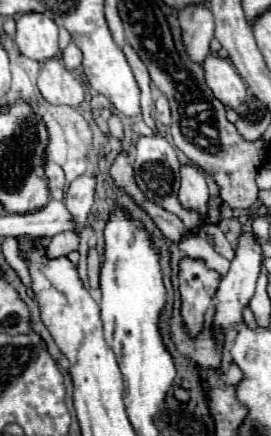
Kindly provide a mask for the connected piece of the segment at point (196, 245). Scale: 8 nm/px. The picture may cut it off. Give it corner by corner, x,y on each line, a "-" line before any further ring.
190,233
184,241
180,241
178,247
182,249
182,253
184,253
186,257
206,263
206,267
208,267
208,269
214,269
216,273
220,273
220,277
224,277
224,275
228,273
228,269
230,269
230,261
224,259
222,255
218,255
218,253
210,247
210,243
206,243
206,239
202,239
202,237
194,235
194,233

